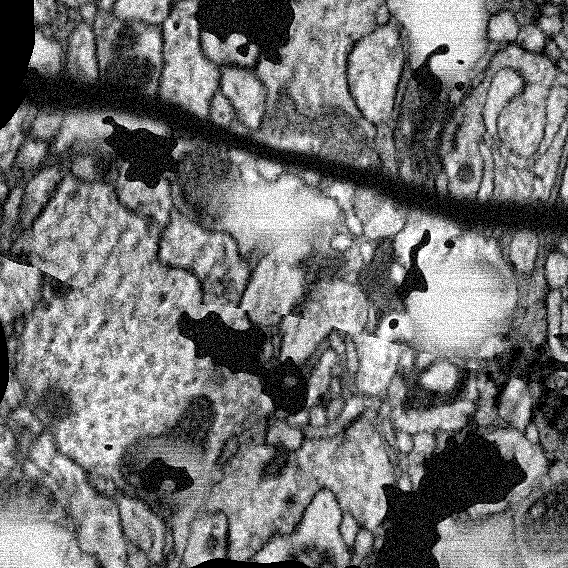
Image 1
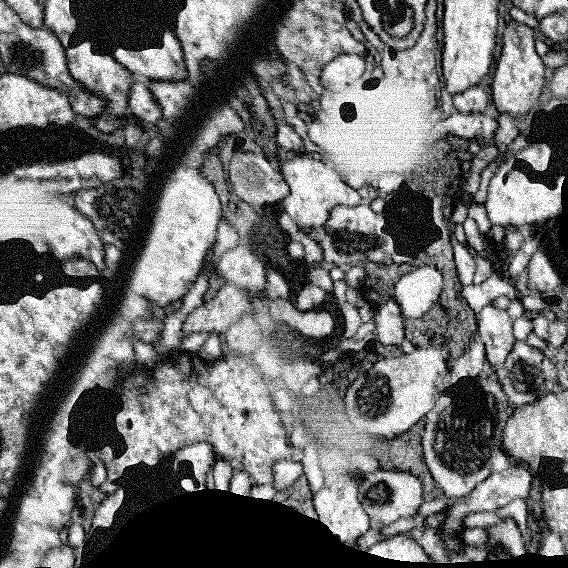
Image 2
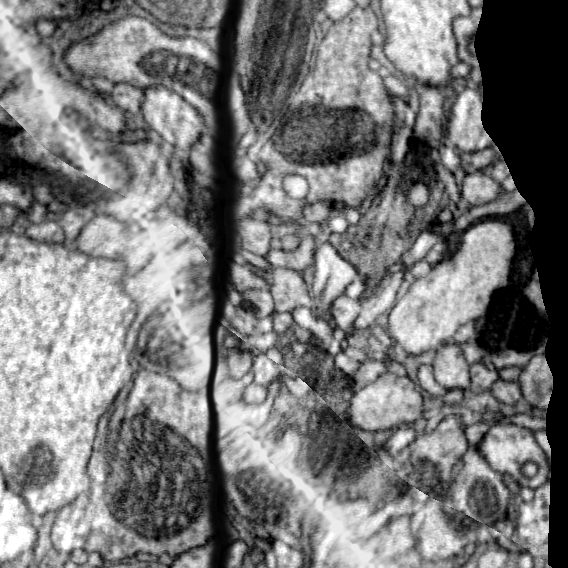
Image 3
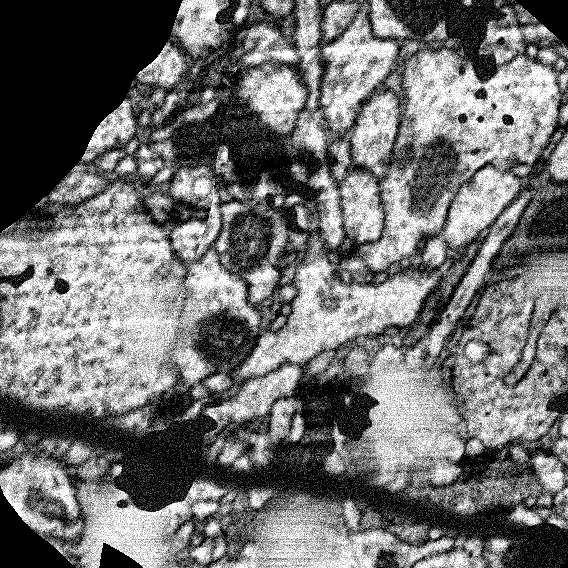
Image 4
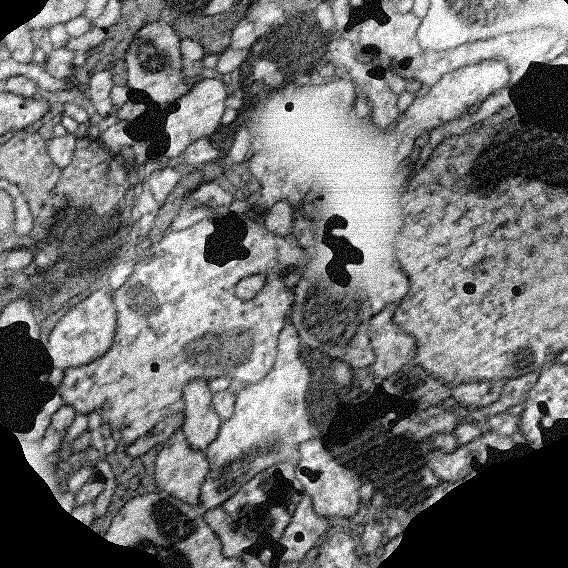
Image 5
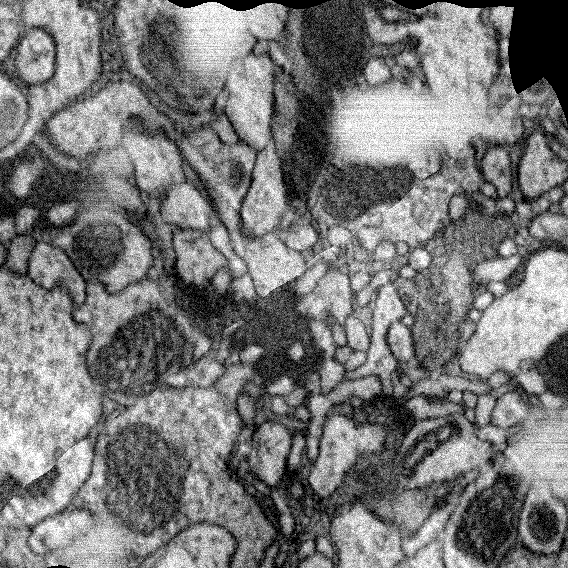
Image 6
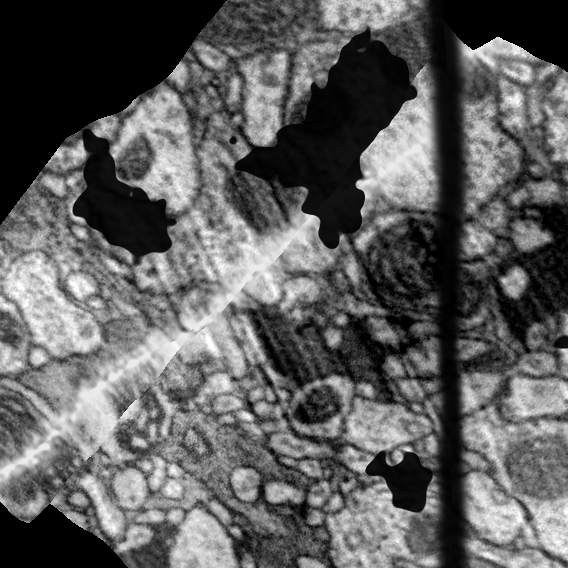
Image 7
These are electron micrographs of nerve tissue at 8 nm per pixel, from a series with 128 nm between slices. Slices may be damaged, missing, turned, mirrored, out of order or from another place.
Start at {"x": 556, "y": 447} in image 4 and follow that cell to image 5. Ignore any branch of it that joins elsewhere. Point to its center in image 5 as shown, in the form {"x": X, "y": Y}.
{"x": 20, "y": 85}

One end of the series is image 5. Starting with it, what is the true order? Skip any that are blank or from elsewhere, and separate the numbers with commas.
5, 1, 2, 4, 7, 6, 3

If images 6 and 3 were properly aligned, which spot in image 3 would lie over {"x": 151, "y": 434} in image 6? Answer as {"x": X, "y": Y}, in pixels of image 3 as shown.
{"x": 158, "y": 436}

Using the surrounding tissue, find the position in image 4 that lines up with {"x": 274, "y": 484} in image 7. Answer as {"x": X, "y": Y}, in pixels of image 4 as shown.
{"x": 431, "y": 487}

